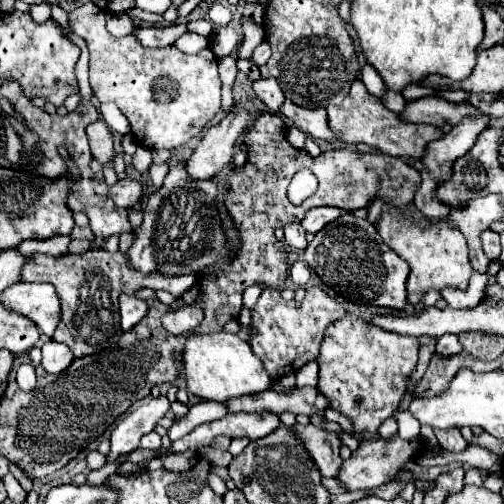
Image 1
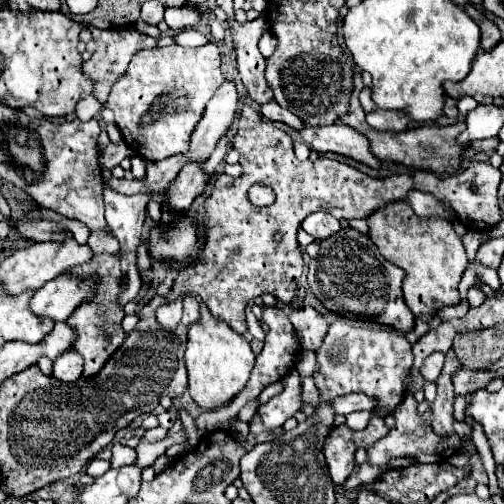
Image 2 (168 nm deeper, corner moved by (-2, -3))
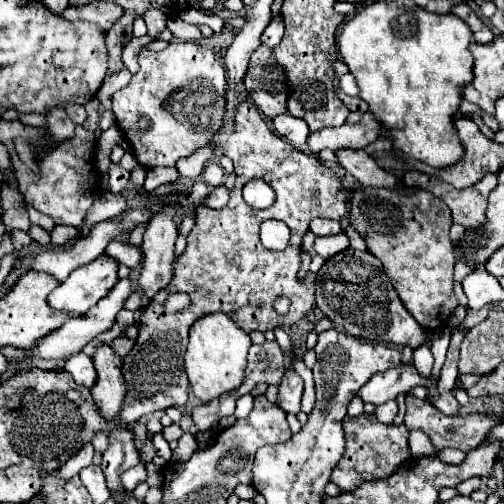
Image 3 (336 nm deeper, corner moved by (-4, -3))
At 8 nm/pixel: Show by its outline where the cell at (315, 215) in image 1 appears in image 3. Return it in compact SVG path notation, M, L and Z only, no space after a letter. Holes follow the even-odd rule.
M315 218L311 222L311 232L317 234L317 236L327 236L327 234L339 234L341 228L335 220L321 220L321 218Z

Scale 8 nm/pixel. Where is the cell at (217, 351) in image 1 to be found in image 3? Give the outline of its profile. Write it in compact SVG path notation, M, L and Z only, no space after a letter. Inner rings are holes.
M207 314L199 318L189 332L189 344L185 352L185 370L193 394L201 402L211 402L229 390L235 390L243 382L243 366L247 364L247 350L251 346L249 334L245 334L229 316Z

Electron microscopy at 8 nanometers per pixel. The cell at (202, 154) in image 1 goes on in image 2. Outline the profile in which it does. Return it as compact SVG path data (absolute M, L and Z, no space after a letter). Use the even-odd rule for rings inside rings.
M189 162L181 168L181 174L173 180L167 190L167 202L173 206L173 214L189 210L193 200L201 196L209 184L211 176L205 172L205 162Z

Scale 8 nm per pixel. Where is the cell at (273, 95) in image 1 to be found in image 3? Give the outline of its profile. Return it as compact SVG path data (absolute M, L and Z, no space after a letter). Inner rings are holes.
M281 114L279 118L273 118L273 128L279 138L283 138L287 144L295 148L303 148L309 138L309 128L303 120L287 114Z

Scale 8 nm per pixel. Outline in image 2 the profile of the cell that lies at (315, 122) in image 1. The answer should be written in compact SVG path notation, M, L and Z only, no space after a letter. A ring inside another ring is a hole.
M335 122L329 126L303 126L299 136L321 154L335 152L365 162L371 168L379 168L379 160L369 152L369 142L365 134L345 126L343 122Z

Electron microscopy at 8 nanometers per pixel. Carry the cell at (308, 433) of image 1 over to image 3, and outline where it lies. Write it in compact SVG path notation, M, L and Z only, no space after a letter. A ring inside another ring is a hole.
M361 414L357 418L347 416L343 420L343 428L345 428L345 440L347 440L345 454L331 474L331 482L341 492L353 492L365 480L389 478L411 456L409 444L407 444L409 430L405 428L405 424L387 426L387 424L381 424L375 418L375 414Z

